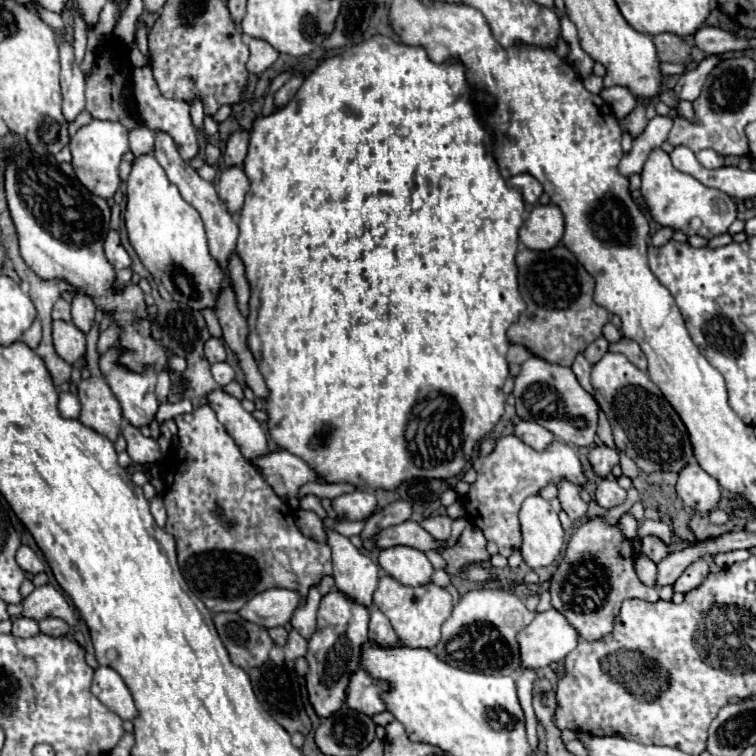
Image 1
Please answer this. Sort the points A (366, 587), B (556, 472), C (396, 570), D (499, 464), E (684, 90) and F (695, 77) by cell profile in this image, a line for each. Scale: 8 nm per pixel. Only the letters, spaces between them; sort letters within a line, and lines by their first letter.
A
B D
C
E F

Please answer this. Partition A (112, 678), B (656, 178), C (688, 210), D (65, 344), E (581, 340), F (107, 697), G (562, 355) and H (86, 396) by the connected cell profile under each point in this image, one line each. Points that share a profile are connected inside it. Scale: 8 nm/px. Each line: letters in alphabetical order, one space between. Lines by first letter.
A F
B C
D
E G
H

